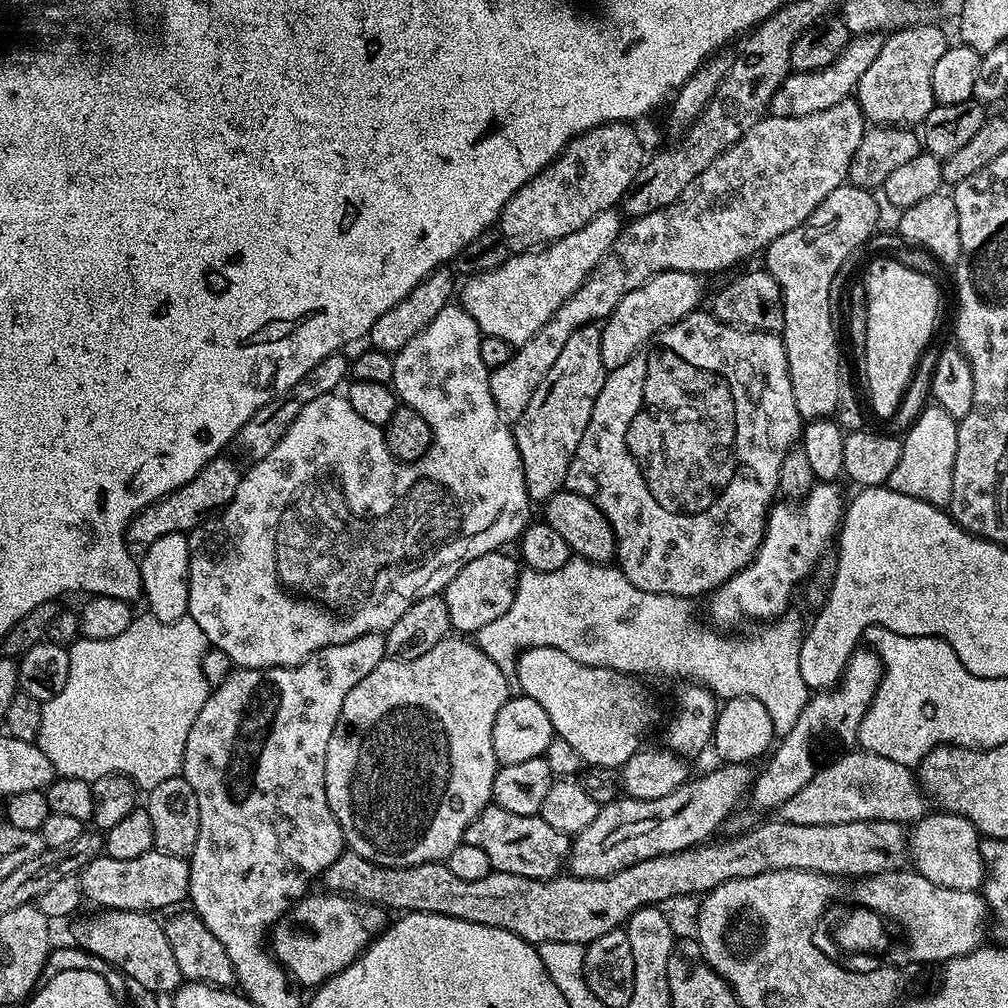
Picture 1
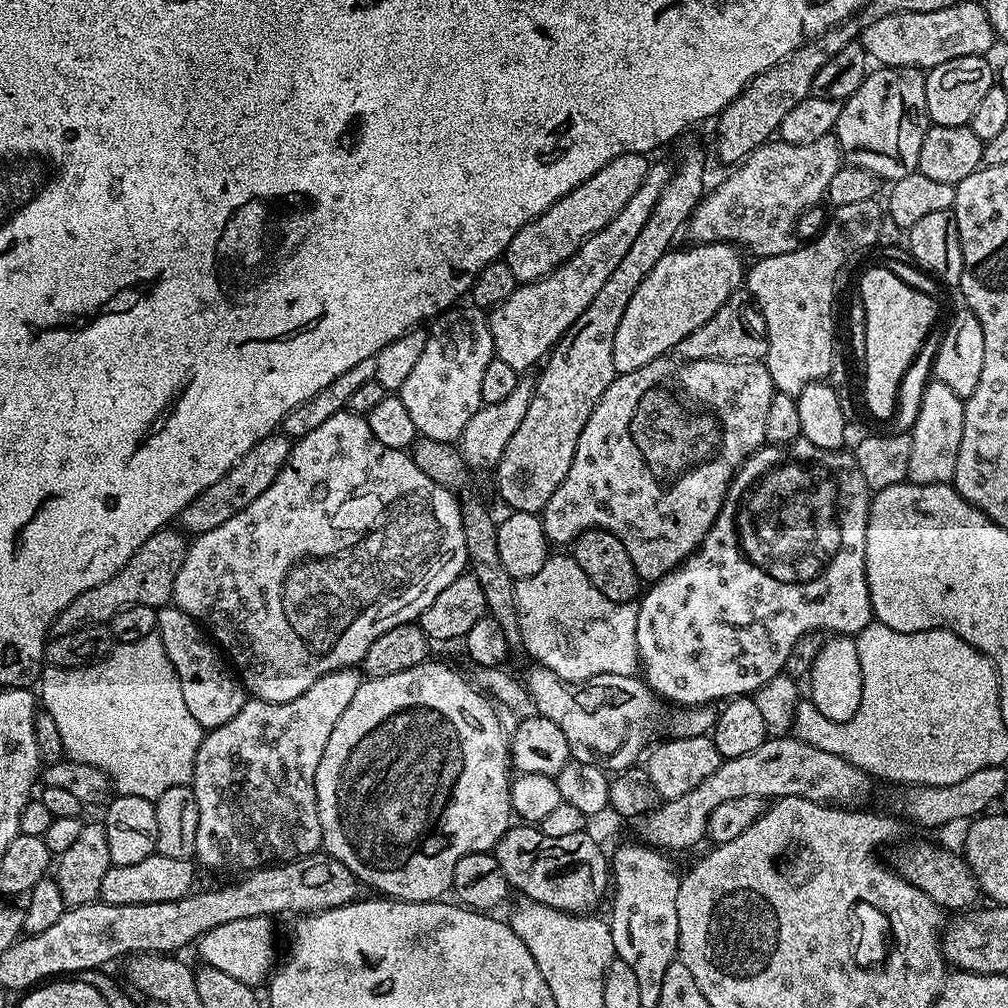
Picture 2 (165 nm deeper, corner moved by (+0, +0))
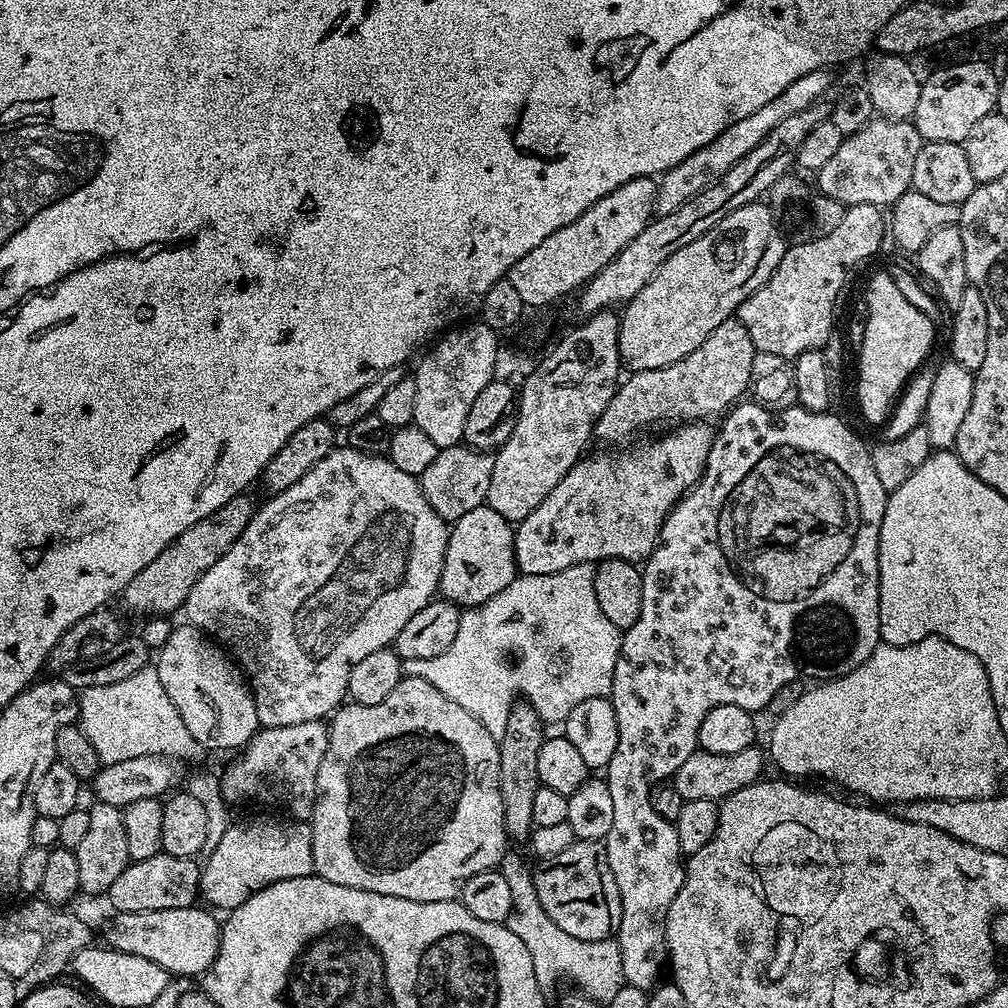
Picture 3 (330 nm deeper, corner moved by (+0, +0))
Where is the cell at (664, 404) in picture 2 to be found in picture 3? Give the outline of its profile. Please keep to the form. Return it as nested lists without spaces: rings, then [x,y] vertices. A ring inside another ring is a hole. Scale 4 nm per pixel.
[[[684,422],[657,440],[629,443],[619,451],[604,450],[608,452],[596,452],[593,456],[588,454],[581,458],[566,474],[566,478],[562,478],[562,482],[558,482],[558,486],[554,486],[554,490],[550,490],[550,494],[546,494],[537,507],[515,525],[517,573],[522,576],[558,574],[558,570],[566,570],[570,566],[595,565],[601,560],[647,560],[657,546],[660,528],[674,506],[684,499],[684,493],[693,488],[704,474],[714,435],[713,429],[708,429],[708,426],[704,422]]]

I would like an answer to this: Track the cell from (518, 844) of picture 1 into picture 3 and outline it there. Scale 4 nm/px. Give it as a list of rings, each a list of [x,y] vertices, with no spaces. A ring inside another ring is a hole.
[[[575,839],[562,854],[547,857],[541,864],[544,865],[532,873],[532,885],[550,922],[586,942],[609,939],[614,932],[614,921],[622,918],[622,902],[603,843]]]

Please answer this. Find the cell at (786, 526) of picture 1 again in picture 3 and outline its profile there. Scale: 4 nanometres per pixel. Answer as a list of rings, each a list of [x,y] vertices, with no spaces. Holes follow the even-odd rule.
[[[740,402],[735,405],[723,417],[724,425],[719,429],[715,429],[712,438],[712,449],[706,458],[706,466],[704,467],[704,474],[700,481],[693,486],[688,492],[684,493],[684,499],[678,501],[674,506],[674,510],[668,516],[666,522],[660,528],[660,539],[656,548],[648,555],[647,560],[642,564],[642,610],[638,614],[638,622],[634,622],[634,626],[630,626],[622,636],[620,641],[620,653],[618,654],[618,662],[614,666],[614,682],[612,683],[612,694],[610,701],[613,706],[614,716],[617,718],[618,742],[614,749],[613,757],[610,758],[606,767],[606,779],[610,786],[610,799],[614,802],[614,823],[610,826],[610,834],[604,837],[602,843],[608,861],[610,862],[610,870],[614,874],[614,882],[618,882],[618,894],[622,902],[622,918],[615,925],[614,938],[618,942],[618,946],[622,950],[622,974],[624,975],[624,982],[626,984],[633,984],[645,990],[652,990],[657,987],[658,981],[661,979],[660,971],[665,971],[666,961],[668,960],[668,939],[664,931],[666,930],[666,914],[670,910],[670,902],[674,902],[674,898],[678,898],[678,890],[684,881],[685,865],[682,863],[682,853],[678,846],[678,834],[676,833],[676,826],[673,821],[666,819],[662,814],[658,814],[658,810],[654,810],[652,805],[652,789],[655,785],[667,781],[669,778],[676,775],[678,766],[682,766],[682,762],[686,762],[686,758],[690,758],[690,754],[698,751],[696,743],[696,735],[702,726],[702,718],[706,718],[706,714],[710,710],[714,710],[714,706],[722,706],[723,704],[737,704],[742,706],[742,710],[751,712],[753,714],[759,713],[759,708],[764,708],[780,691],[783,690],[787,684],[792,684],[800,675],[817,676],[816,680],[820,682],[834,681],[835,678],[850,674],[852,670],[858,669],[862,666],[871,652],[878,647],[882,641],[880,639],[880,579],[878,578],[878,542],[880,541],[880,531],[882,530],[882,514],[886,514],[886,502],[888,501],[888,492],[882,486],[882,482],[878,482],[878,474],[874,474],[874,462],[872,461],[872,454],[869,445],[863,444],[860,441],[858,433],[852,429],[851,423],[844,423],[840,420],[839,415],[833,414],[831,411],[826,412],[812,412],[809,408],[795,407],[787,408],[784,412],[771,412],[762,407],[761,404],[755,402]]]

